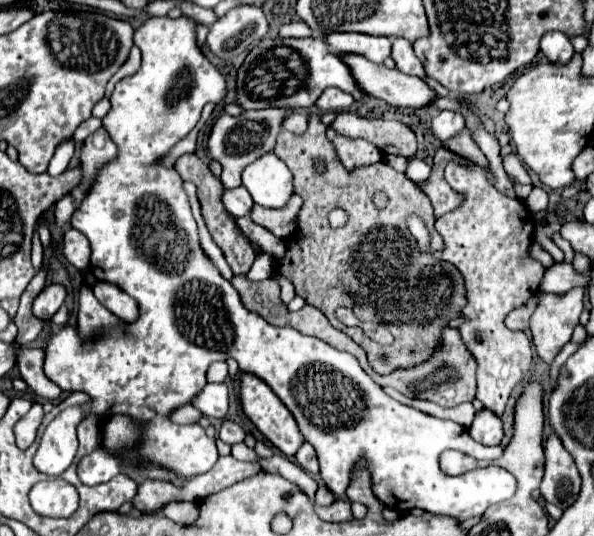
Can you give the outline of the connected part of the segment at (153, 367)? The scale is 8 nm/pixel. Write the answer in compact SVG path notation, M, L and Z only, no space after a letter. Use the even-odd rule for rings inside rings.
M181 16L177 20L149 18L135 32L135 44L143 54L143 64L133 76L117 82L111 94L111 110L103 118L103 126L109 130L111 140L117 144L119 152L113 162L107 162L99 170L93 190L87 192L81 206L75 210L71 226L83 232L91 244L91 272L95 274L95 278L105 280L107 272L107 282L116 284L136 298L139 316L135 322L127 322L121 328L101 328L99 336L95 336L91 342L81 338L77 326L63 326L49 340L45 376L63 390L85 392L91 402L87 402L85 406L65 408L47 426L35 454L37 470L47 476L61 476L73 462L77 450L77 426L89 416L95 416L103 426L115 414L129 416L141 430L141 438L137 440L135 448L129 450L129 464L157 466L161 470L175 472L181 478L193 478L197 474L203 474L205 470L211 470L217 462L215 438L203 434L205 430L171 422L171 412L179 410L185 404L193 404L193 400L205 388L205 372L213 360L233 358L237 360L241 372L249 372L261 378L291 410L305 440L317 450L321 478L325 486L333 492L333 496L345 496L353 464L357 456L363 454L367 456L369 468L375 476L375 496L385 506L395 510L421 508L433 514L447 514L461 520L481 516L489 506L495 504L491 502L491 496L487 498L485 494L473 494L471 482L465 480L469 478L467 475L461 481L461 476L443 474L439 468L439 454L447 448L453 448L463 450L477 460L497 460L503 454L501 446L483 446L469 436L467 428L399 404L365 374L357 358L353 358L351 354L339 352L319 338L303 336L289 326L273 326L259 314L249 312L243 306L239 294L227 294L227 284L231 282L219 274L217 266L209 260L199 244L197 222L191 214L181 176L175 168L167 168L157 162L159 158L165 158L169 150L193 130L201 116L201 108L207 102L221 102L227 94L225 78L197 48L195 24L197 22L189 16ZM163 204L169 206L169 218L173 218L173 222L159 222L159 210ZM141 234L153 236L153 242L147 242L147 246L151 244L151 248L147 248L149 252L141 252L139 248Z

